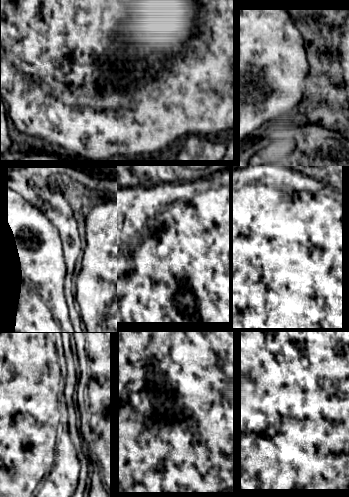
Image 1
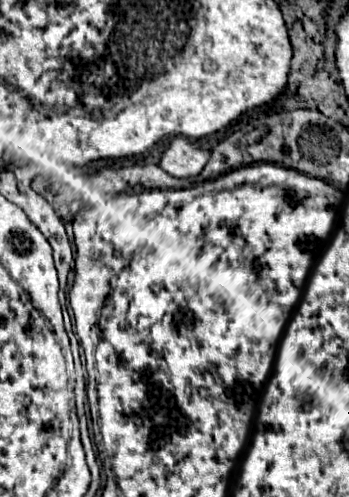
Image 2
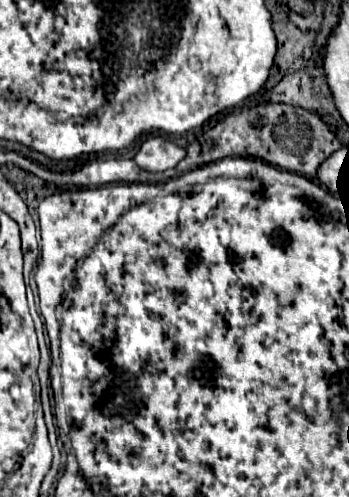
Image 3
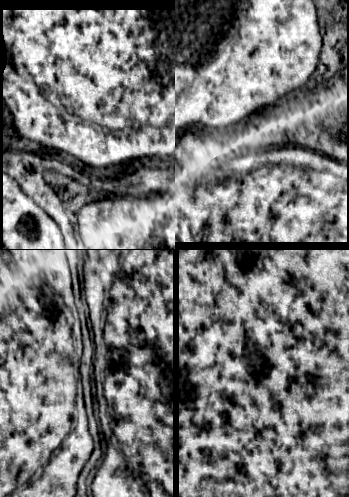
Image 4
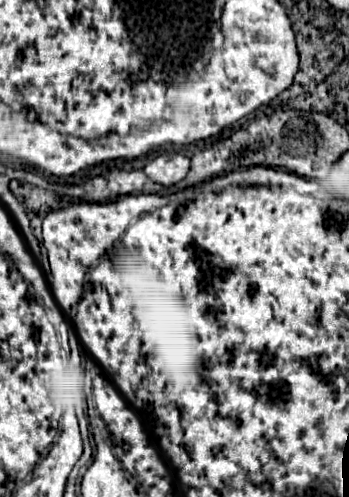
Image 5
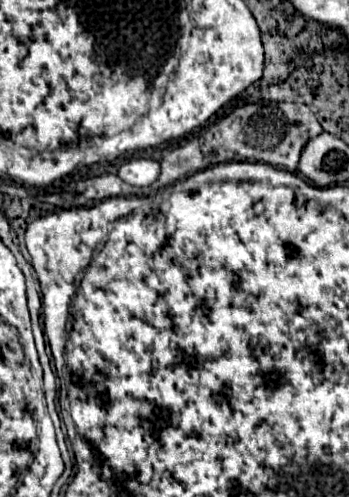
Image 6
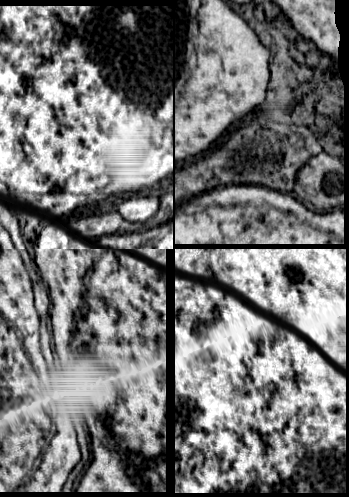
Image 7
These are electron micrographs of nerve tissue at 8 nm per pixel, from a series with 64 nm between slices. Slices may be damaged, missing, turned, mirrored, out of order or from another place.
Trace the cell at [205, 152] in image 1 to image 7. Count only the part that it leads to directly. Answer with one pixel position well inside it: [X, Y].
[138, 210]

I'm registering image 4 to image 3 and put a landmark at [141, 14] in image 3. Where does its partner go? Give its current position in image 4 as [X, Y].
[184, 5]

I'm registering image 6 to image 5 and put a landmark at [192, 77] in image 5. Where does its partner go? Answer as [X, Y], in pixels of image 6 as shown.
[160, 74]

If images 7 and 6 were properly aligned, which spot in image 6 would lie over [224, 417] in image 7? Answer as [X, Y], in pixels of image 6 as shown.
[202, 424]

